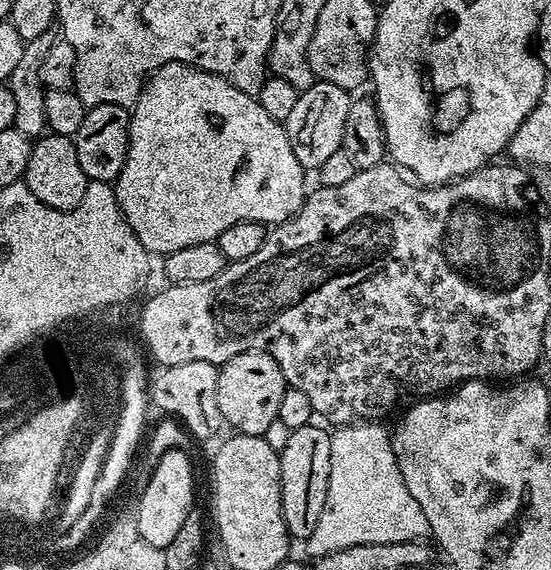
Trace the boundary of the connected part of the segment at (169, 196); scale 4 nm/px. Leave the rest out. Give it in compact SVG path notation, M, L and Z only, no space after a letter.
M168 64L154 72L145 81L145 89L139 94L136 104L131 109L129 118L129 149L127 158L123 162L123 170L115 181L117 201L131 226L135 230L135 238L143 242L143 246L150 254L158 257L170 256L175 250L183 250L183 246L199 246L212 244L227 230L227 226L235 226L239 222L253 220L257 224L276 226L289 220L305 205L307 187L305 188L306 169L302 168L299 158L295 158L295 150L291 150L291 142L285 133L282 121L271 118L267 110L257 101L256 96L248 96L223 77L205 72L202 68L193 68L190 64Z

